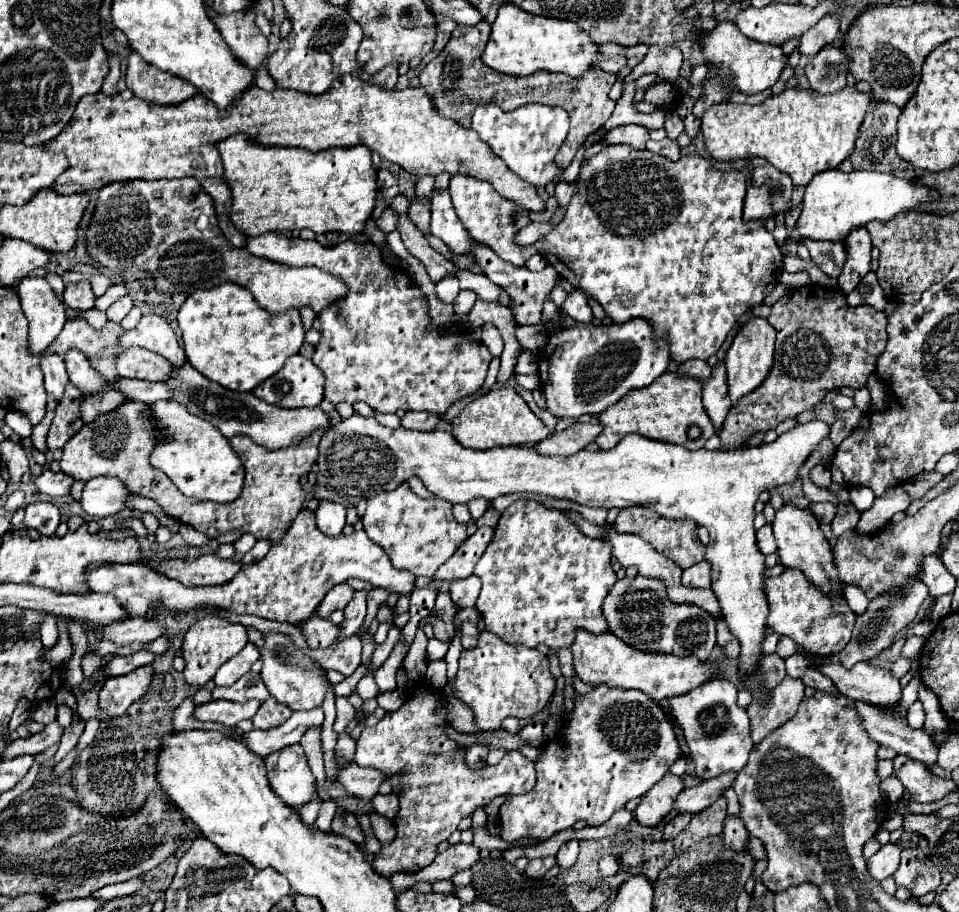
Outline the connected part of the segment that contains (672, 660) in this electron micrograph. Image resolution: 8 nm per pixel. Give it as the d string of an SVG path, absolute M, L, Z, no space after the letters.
M576 631L576 639L570 645L574 655L574 671L576 675L590 685L612 685L624 689L640 689L648 693L654 701L662 701L674 695L682 695L704 681L708 681L716 667L710 663L700 663L696 657L674 657L664 653L644 653L636 651L624 641L620 641L612 633L590 635L588 631Z

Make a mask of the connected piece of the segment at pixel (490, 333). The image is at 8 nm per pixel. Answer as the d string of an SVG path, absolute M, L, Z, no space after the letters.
M486 323L482 327L482 343L492 351L494 357L498 357L502 353L502 339L500 339L498 329L492 323Z

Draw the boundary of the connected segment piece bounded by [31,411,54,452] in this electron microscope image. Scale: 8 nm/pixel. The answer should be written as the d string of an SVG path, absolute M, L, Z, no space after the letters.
M48 411L41 423L32 430L31 439L34 446L41 452L45 452L47 448L46 435L54 417L54 411Z

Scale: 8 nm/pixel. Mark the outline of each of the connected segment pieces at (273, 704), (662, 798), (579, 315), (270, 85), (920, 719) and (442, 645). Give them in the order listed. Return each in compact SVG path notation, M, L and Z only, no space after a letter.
M270 697L260 705L256 715L252 717L252 723L256 729L270 729L270 727L282 725L286 719L290 719L290 715L292 715L290 707L286 707L284 703L278 703L274 697Z
M670 771L658 783L654 783L654 787L646 795L642 795L642 801L634 811L636 821L648 827L654 827L656 823L660 823L670 813L672 803L682 789L680 783L682 779Z
M578 289L572 291L572 293L568 293L568 297L566 297L566 301L562 303L560 311L562 311L564 315L570 315L570 317L576 319L576 321L584 321L584 323L592 321L592 311L590 311L590 307L588 307L586 295L584 295L582 291L578 291Z
M261 66L255 76L255 85L266 91L272 91L275 89L276 84L270 77L265 67Z
M916 701L910 709L908 709L908 723L910 727L914 729L920 729L924 725L924 709L922 709L922 703Z
M432 638L428 641L426 648L426 656L429 661L443 659L449 649L450 643L441 642L436 638Z

